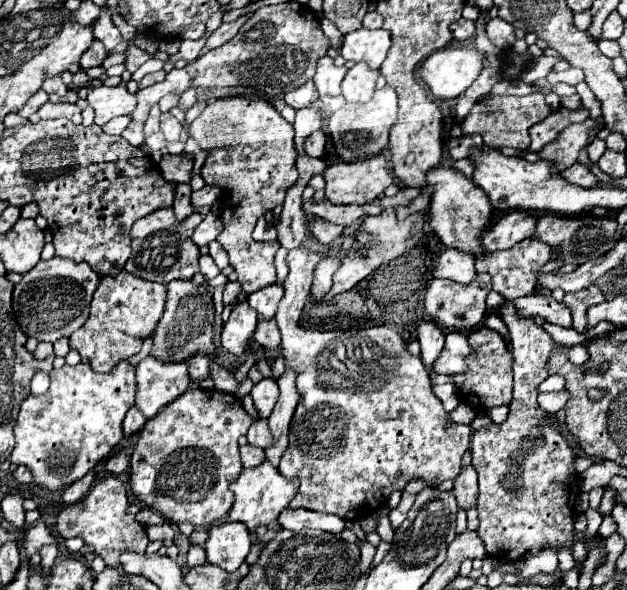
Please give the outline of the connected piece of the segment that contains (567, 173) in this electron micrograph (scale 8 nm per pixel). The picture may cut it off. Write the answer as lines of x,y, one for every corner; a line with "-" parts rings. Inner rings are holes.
574,163
572,167
564,169
560,175
562,175
564,179
568,179
568,183
574,183
574,185
578,185
578,187
590,189
590,187
596,187
596,185
598,185
596,175
590,173
590,169
584,167
584,165
580,165
580,163

